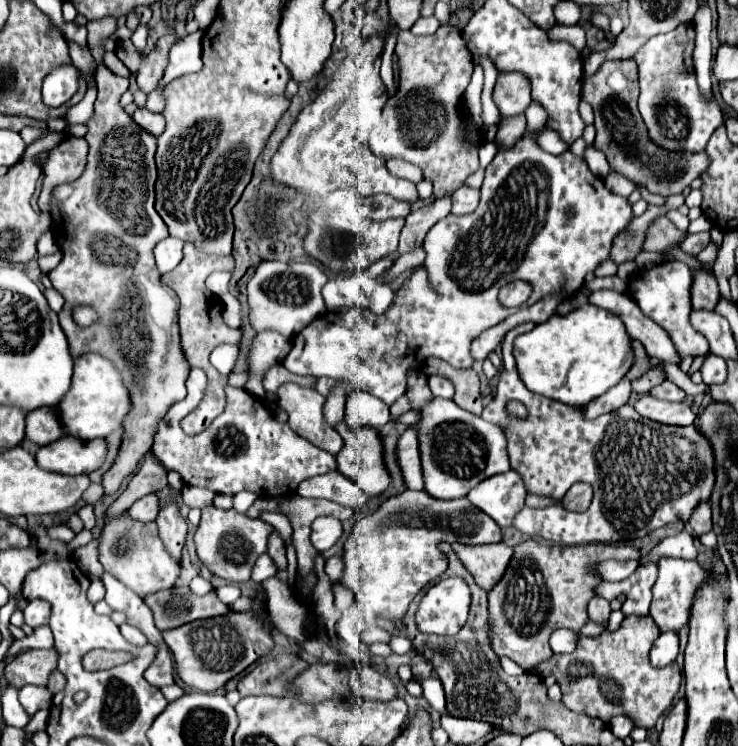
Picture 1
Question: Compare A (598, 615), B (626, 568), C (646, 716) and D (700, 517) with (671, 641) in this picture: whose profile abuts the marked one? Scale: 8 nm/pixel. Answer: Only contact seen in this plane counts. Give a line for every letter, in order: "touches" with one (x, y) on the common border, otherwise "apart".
A: apart
B: apart
C: touches (649, 659)
D: apart

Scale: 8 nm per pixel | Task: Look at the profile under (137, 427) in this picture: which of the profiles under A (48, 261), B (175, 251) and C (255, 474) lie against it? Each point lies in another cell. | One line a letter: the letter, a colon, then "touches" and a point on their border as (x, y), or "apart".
A: touches (57, 263)
B: touches (154, 254)
C: touches (169, 408)

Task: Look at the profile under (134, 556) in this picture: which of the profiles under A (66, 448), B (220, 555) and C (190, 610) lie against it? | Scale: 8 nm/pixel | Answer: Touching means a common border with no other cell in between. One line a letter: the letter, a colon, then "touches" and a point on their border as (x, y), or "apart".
A: apart
B: apart
C: touches (159, 590)

